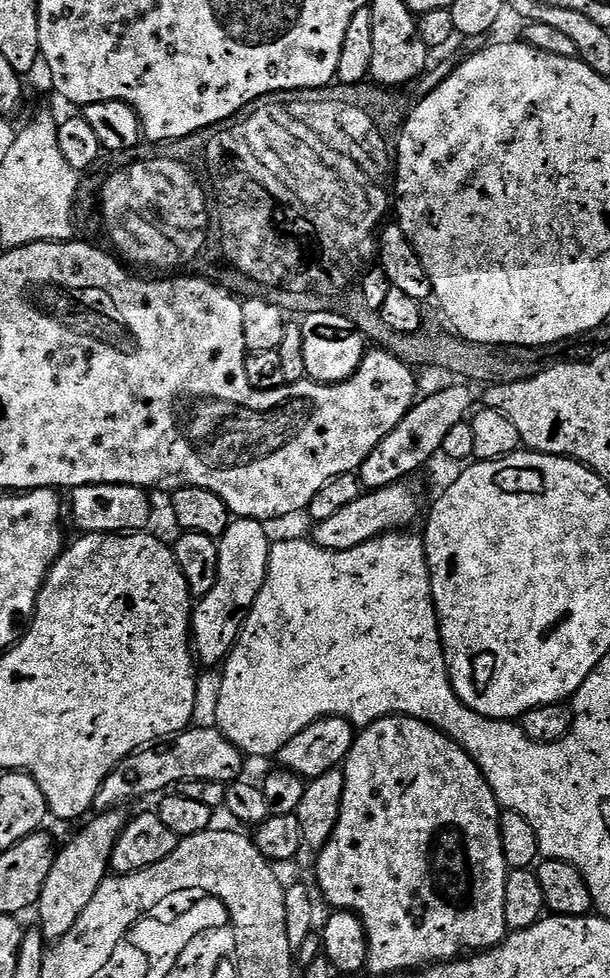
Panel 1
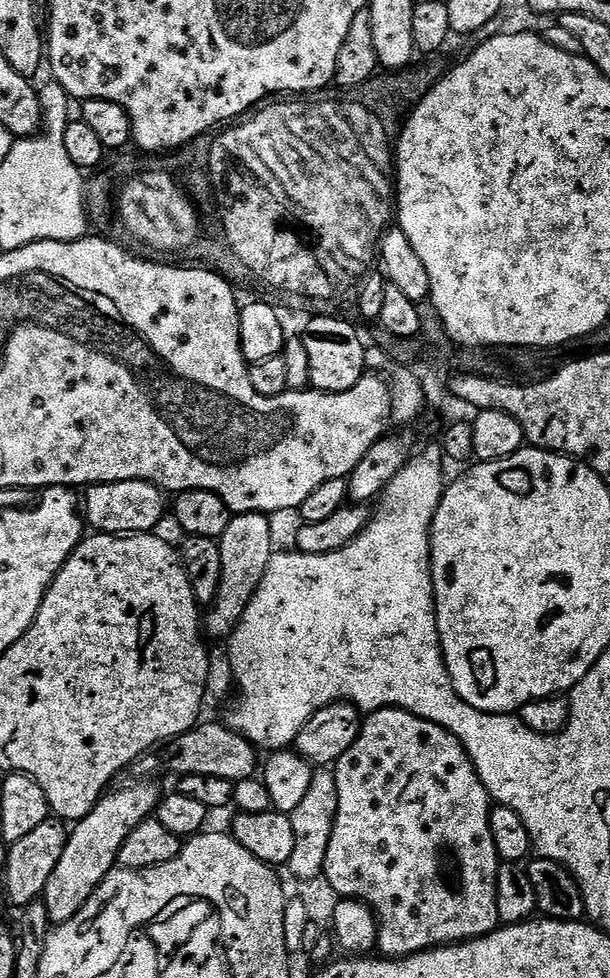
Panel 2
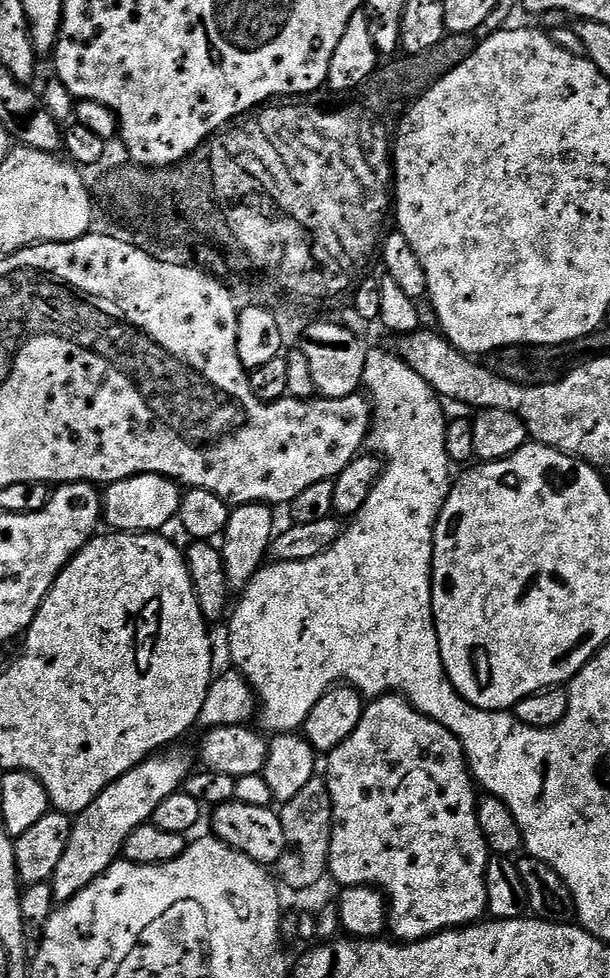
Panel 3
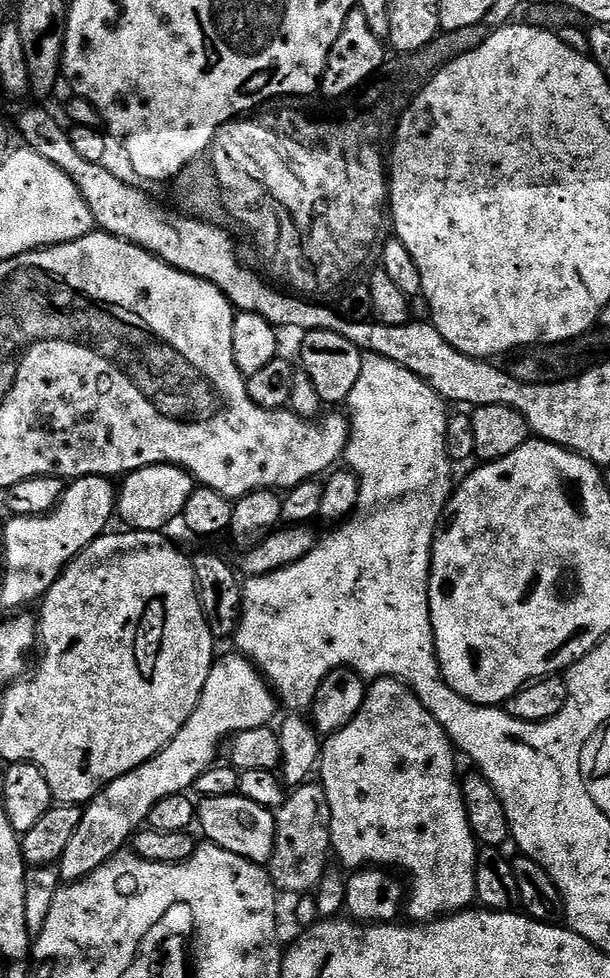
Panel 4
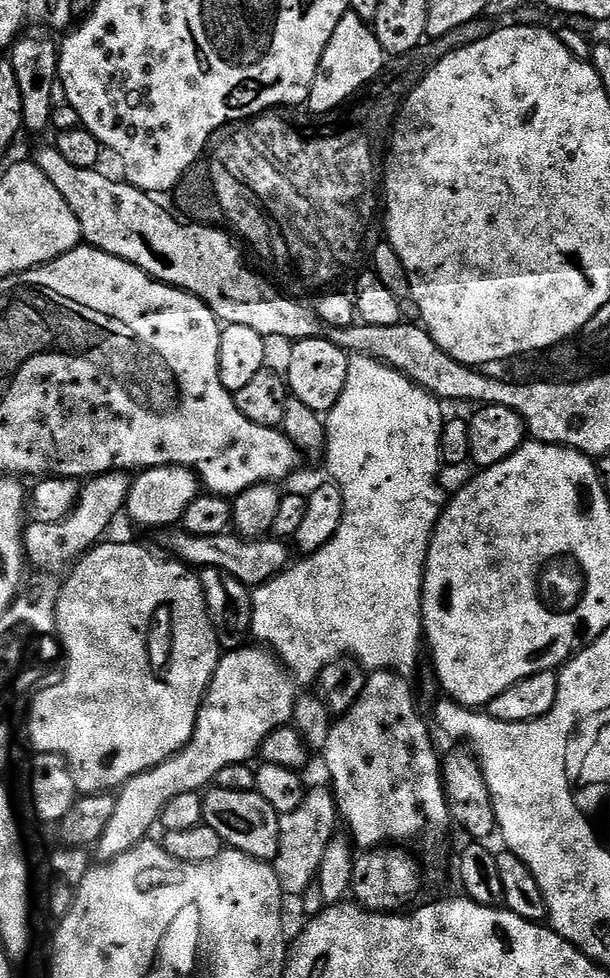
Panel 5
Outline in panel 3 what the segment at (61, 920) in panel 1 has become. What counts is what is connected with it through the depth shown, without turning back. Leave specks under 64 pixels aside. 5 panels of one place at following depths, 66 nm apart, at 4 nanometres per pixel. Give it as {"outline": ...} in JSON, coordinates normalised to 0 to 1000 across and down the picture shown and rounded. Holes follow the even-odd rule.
{"outline":[[[251,771],[223,785],[200,791],[200,796],[180,800],[180,804],[174,804],[167,808],[167,812],[161,812],[161,816],[154,820],[148,820],[148,824],[141,824],[141,828],[120,837],[118,852],[115,853],[115,862],[108,864],[108,873],[102,873],[102,881],[95,881],[95,890],[89,890],[82,901],[87,921],[103,922],[121,918],[134,910],[141,910],[141,906],[148,906],[148,902],[154,902],[154,898],[161,898],[179,885],[198,878],[210,854],[220,849],[226,849],[226,845],[244,842],[252,828],[259,828],[259,823],[264,820],[272,820],[272,816],[279,816],[279,812],[300,807],[302,799],[311,792],[307,775],[269,772],[275,771]]]}

